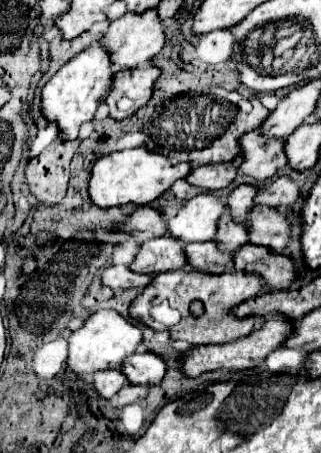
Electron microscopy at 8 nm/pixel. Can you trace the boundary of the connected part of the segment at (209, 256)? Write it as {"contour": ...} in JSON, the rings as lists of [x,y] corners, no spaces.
{"contour":[[[214,241],[184,245],[184,255],[194,271],[202,271],[202,273],[232,271],[232,253],[216,249]]]}

